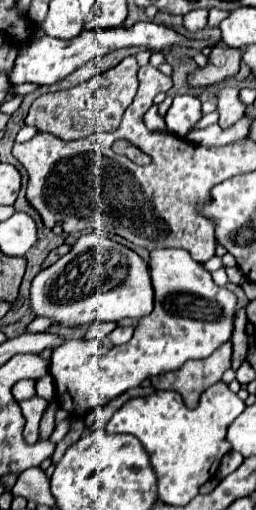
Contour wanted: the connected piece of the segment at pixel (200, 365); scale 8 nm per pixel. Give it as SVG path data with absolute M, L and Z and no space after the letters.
M225 342L219 350L215 350L215 354L211 354L211 358L185 362L179 370L153 376L151 382L159 390L179 392L185 404L189 408L195 408L199 404L199 396L203 394L203 390L219 382L229 366L231 366L231 342Z

